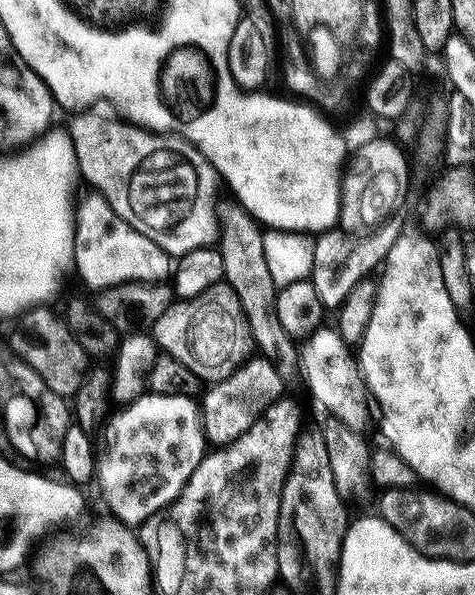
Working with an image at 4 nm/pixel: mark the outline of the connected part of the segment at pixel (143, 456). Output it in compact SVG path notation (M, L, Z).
M145 392L127 403L116 415L103 423L104 447L101 445L96 459L95 485L100 485L100 494L108 505L107 513L123 526L140 528L159 510L167 511L186 488L194 468L204 459L206 439L202 410L196 398L166 396Z

